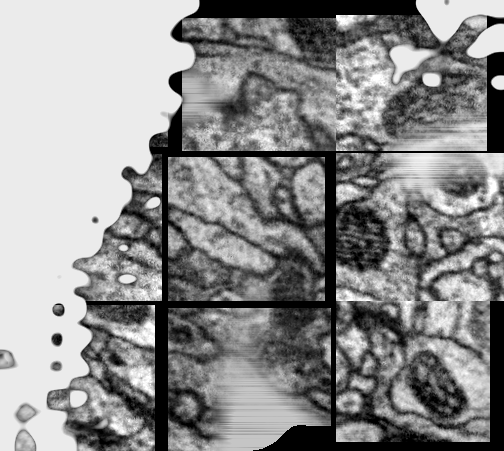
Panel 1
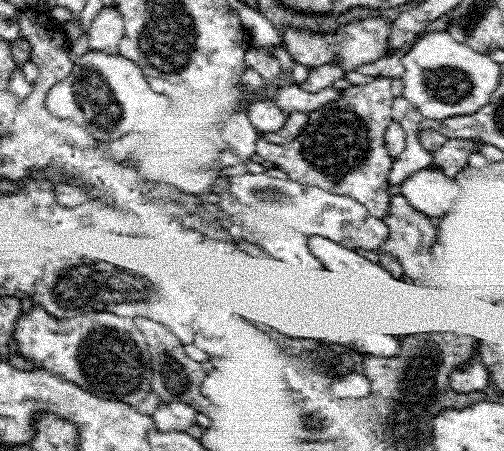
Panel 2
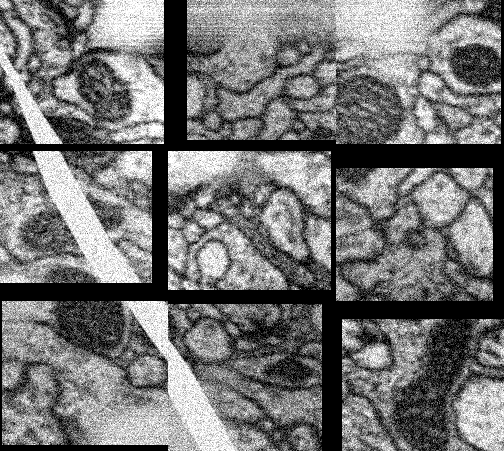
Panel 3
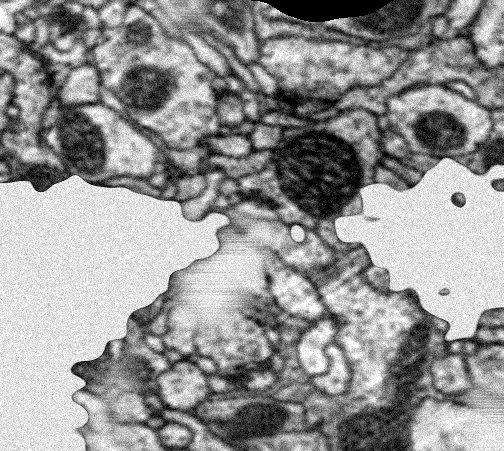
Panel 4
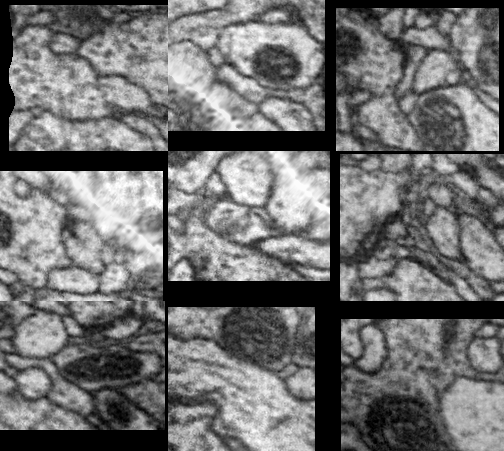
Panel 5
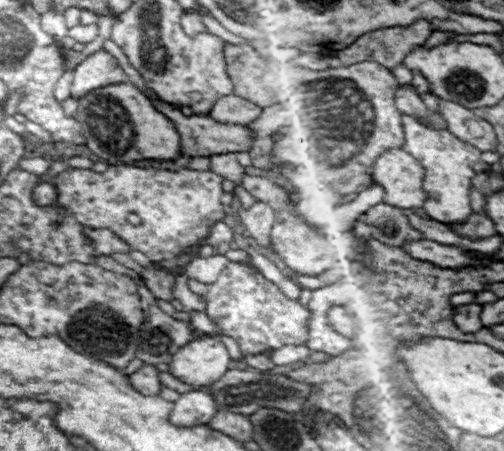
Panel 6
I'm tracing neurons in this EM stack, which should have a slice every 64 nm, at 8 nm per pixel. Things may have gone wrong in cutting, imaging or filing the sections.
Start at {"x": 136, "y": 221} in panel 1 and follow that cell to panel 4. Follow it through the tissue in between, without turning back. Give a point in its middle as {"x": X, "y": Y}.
{"x": 212, "y": 450}

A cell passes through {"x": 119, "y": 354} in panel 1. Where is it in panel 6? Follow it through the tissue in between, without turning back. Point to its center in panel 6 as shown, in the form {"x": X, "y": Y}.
{"x": 259, "y": 220}

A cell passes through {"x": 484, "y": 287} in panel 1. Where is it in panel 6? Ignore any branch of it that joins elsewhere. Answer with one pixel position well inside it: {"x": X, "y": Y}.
{"x": 402, "y": 178}

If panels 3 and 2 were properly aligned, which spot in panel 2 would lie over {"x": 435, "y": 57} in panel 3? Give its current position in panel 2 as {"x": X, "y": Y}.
{"x": 409, "y": 80}

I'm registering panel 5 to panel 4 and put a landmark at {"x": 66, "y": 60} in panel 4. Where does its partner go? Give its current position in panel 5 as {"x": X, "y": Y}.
{"x": 423, "y": 39}

